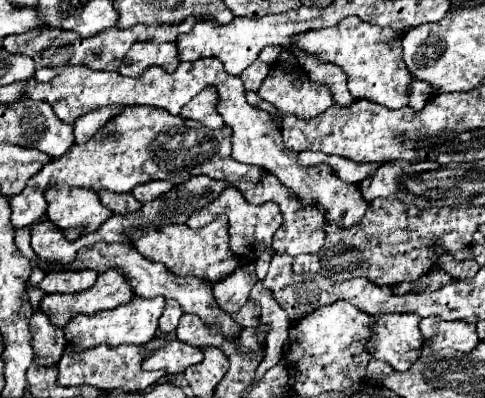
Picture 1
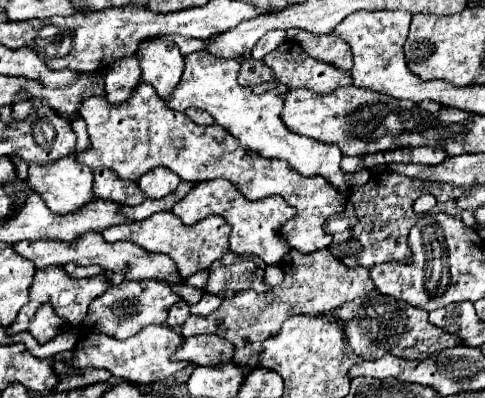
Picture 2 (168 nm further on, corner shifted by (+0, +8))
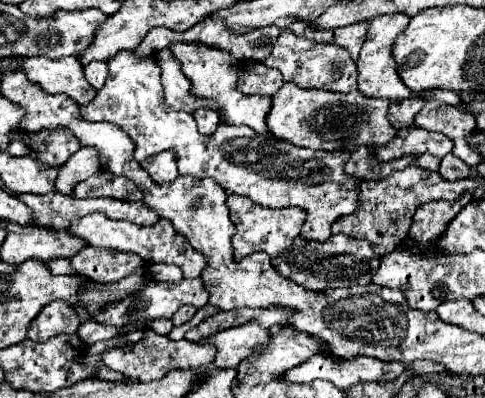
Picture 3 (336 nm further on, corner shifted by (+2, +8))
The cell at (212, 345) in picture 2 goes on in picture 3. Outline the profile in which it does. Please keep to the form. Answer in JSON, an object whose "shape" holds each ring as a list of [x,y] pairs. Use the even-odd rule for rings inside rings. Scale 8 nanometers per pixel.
{"shape":[[[250,322],[238,328],[222,330],[202,342],[218,348],[218,356],[216,356],[218,368],[238,368],[238,364],[250,354],[254,354],[258,346],[268,346],[270,338],[272,334],[268,328],[262,328],[256,322]]]}

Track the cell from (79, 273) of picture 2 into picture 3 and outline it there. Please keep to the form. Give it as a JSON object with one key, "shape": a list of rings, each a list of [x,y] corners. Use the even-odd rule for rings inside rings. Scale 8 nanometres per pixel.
{"shape":[[[92,246],[82,248],[82,252],[78,252],[78,256],[74,256],[70,262],[78,274],[102,284],[118,282],[122,276],[128,276],[144,264],[138,254],[120,250],[98,250]]]}

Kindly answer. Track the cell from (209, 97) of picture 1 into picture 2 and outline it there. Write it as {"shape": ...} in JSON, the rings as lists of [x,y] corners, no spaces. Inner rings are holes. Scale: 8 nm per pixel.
{"shape":[[[188,108],[188,110],[186,110],[186,116],[188,116],[192,122],[202,124],[202,126],[214,124],[212,116],[208,116],[208,112],[204,112],[204,110],[200,110],[200,108]]]}

